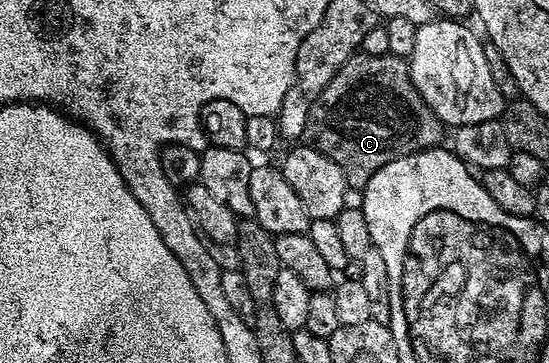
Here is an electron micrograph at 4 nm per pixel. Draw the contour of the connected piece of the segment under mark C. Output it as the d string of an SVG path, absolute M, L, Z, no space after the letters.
M361 52L351 56L332 76L328 88L320 92L320 96L312 104L312 112L308 112L308 124L304 135L305 145L319 150L328 160L332 160L344 172L344 180L351 190L365 190L368 180L384 164L421 150L433 150L442 138L444 124L428 108L428 104L420 96L416 84L412 84L412 76L407 59L397 58L388 53L384 56L368 56Z

